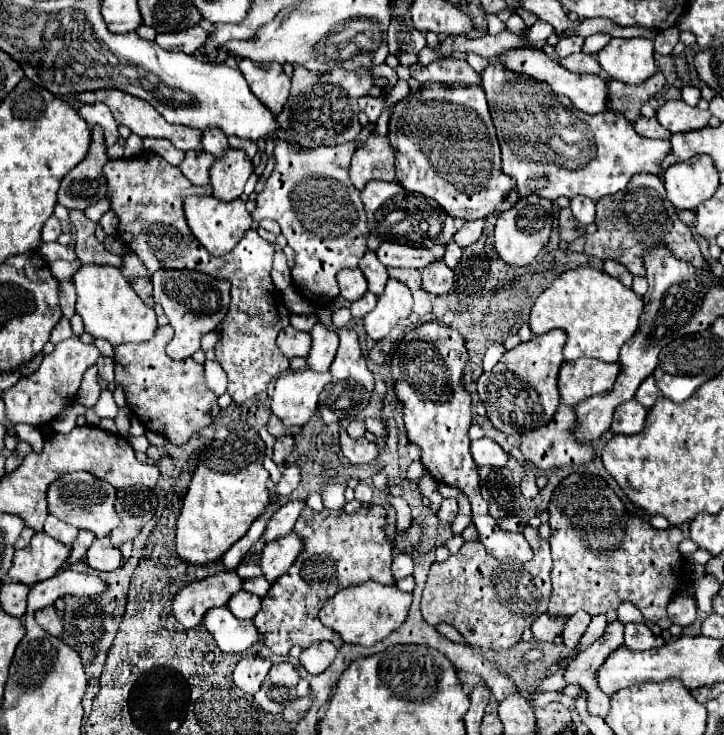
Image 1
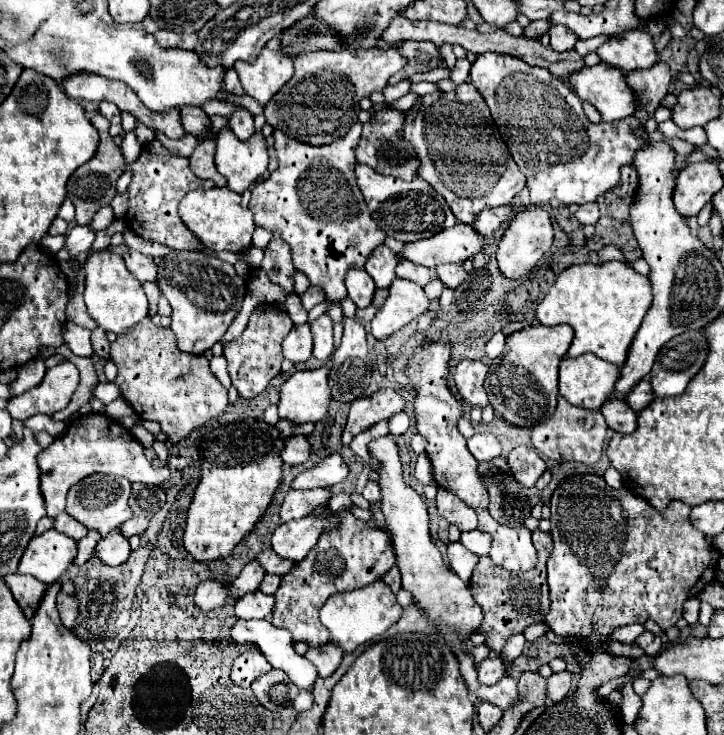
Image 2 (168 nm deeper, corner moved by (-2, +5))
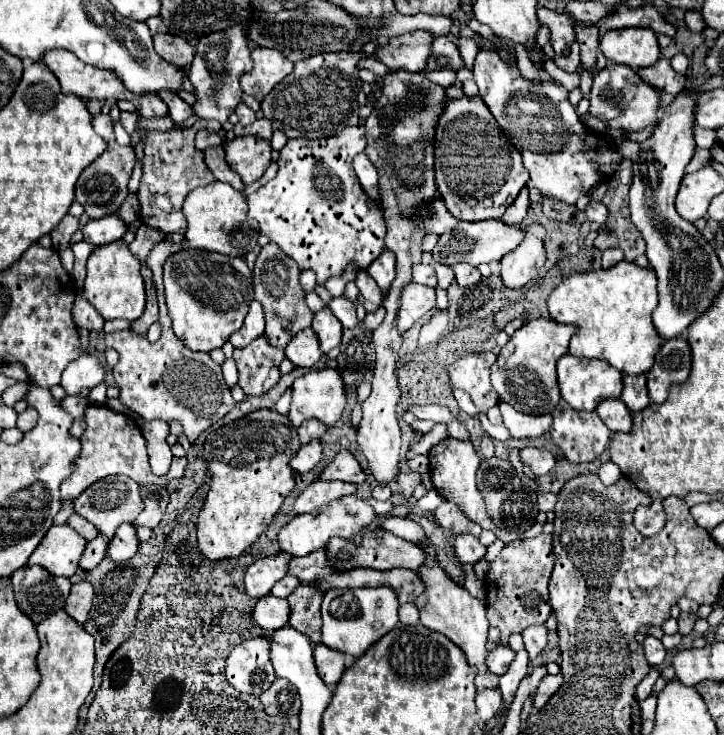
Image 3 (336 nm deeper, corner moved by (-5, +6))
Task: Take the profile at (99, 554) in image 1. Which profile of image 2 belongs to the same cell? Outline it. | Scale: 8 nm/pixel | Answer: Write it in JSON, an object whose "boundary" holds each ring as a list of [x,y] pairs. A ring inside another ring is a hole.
{"boundary":[[[112,530],[106,538],[102,538],[96,546],[96,556],[108,564],[108,566],[120,566],[130,556],[130,544],[128,538],[122,536],[120,530]]]}

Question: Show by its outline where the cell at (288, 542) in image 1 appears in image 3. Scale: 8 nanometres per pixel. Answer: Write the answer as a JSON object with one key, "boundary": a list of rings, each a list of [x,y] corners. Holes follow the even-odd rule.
{"boundary":[[[347,495],[345,499],[335,499],[321,509],[315,509],[311,513],[303,513],[293,517],[281,531],[279,531],[279,547],[281,551],[287,551],[289,555],[309,555],[311,551],[323,549],[331,537],[341,537],[341,539],[353,539],[361,529],[369,527],[375,519],[373,507],[365,501],[359,499],[357,495]]]}

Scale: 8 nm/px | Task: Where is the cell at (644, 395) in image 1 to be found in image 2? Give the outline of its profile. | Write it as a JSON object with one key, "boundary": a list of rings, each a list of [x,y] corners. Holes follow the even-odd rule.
{"boundary":[[[648,378],[640,380],[628,394],[626,394],[626,404],[634,410],[640,412],[642,408],[646,408],[652,402],[652,386],[648,384]]]}

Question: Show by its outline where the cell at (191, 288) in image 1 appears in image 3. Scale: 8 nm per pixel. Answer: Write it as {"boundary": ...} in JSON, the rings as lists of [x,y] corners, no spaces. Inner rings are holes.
{"boundary":[[[183,249],[163,265],[165,299],[173,319],[173,331],[191,351],[223,347],[229,335],[241,329],[253,301],[253,277],[241,257],[219,255],[201,249]]]}

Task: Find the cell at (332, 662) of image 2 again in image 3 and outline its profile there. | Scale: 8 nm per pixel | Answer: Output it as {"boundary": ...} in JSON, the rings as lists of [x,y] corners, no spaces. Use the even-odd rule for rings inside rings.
{"boundary":[[[323,643],[315,645],[315,665],[319,671],[319,677],[331,685],[337,683],[343,675],[343,659],[345,655],[339,655],[339,651],[331,651],[331,647],[323,647]]]}

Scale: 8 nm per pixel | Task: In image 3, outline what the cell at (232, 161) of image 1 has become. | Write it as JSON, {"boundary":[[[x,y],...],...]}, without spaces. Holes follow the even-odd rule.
{"boundary":[[[257,135],[235,137],[225,141],[225,159],[229,167],[241,175],[245,185],[255,183],[263,177],[271,163],[271,145],[267,139]]]}

